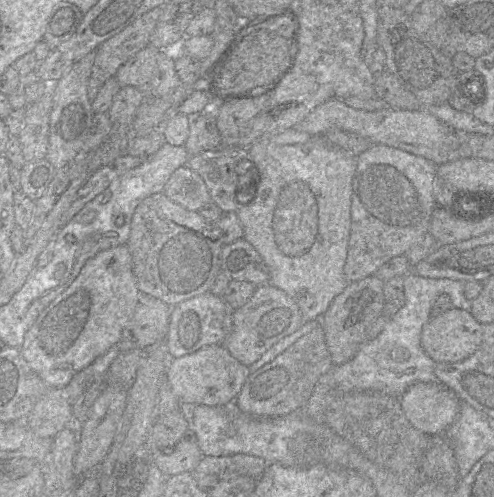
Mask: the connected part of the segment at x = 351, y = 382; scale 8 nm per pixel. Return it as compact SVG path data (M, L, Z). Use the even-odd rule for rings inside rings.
M413 271L403 277L404 305L389 319L385 328L371 341L366 341L348 362L332 367L332 378L342 391L377 391L400 398L414 383L439 382L434 374L436 362L421 345L423 326L429 321L430 312L437 297L449 295L452 307L470 312L472 301L464 295L466 281L433 279L417 275ZM398 348L400 358L393 360L391 350Z

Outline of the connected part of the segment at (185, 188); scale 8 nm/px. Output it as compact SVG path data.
M188 165L177 168L166 182L163 193L182 207L198 211L211 201L203 178Z

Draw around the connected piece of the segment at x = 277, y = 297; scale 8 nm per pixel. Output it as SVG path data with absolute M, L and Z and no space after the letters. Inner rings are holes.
M265 283L257 286L250 299L234 310L232 329L222 345L236 360L248 367L302 324L303 318L297 303L283 290Z

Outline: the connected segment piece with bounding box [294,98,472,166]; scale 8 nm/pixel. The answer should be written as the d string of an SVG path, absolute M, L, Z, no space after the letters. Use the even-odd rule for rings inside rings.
M331 98L317 106L294 128L311 135L322 135L330 129L340 129L358 134L368 139L372 144L382 144L422 156L436 166L472 157L468 141L460 144L457 131L442 123L424 108L410 111L387 106L384 109L367 112L349 107L339 98Z

